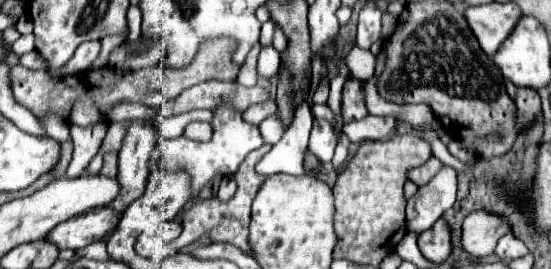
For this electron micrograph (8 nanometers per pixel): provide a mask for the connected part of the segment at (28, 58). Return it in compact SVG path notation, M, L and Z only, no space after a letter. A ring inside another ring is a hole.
M31 51L27 55L21 55L19 57L19 65L23 67L29 67L33 71L47 71L47 63L43 61L43 57L39 57L37 51Z

